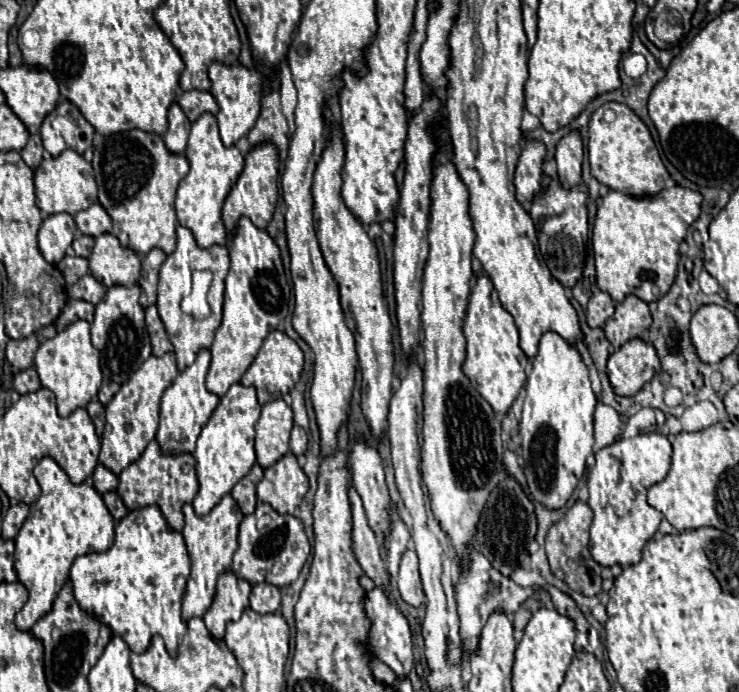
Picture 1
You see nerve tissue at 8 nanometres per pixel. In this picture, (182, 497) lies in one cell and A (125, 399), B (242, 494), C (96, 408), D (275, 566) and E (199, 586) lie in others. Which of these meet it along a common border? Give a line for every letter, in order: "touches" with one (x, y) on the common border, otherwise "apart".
A: touches (137, 458)
B: apart
C: apart
D: apart
E: touches (183, 514)

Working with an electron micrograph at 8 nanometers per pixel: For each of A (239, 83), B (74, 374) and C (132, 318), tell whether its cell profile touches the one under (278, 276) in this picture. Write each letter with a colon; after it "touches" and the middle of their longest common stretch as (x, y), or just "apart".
A: apart
B: apart
C: apart

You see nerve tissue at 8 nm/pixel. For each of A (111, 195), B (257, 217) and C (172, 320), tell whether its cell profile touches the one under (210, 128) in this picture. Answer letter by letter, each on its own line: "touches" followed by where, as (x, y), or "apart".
A: touches (177, 188)
B: touches (227, 196)
C: touches (195, 239)

